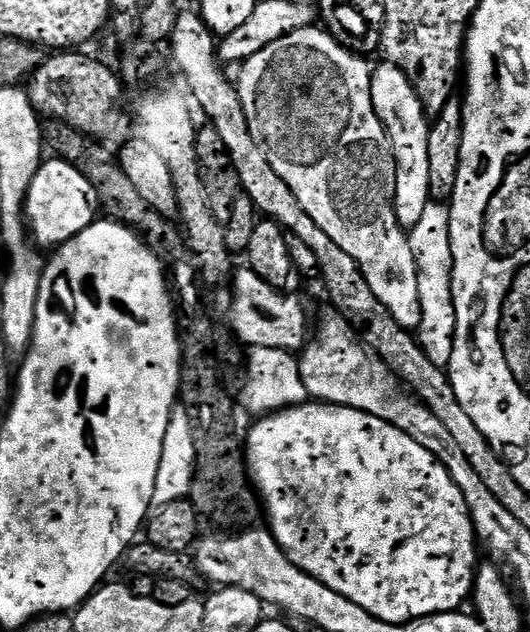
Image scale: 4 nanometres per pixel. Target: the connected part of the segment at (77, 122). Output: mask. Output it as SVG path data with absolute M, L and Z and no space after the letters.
M55 52L31 73L25 89L33 108L44 119L69 124L88 138L122 144L132 137L133 118L123 111L124 83L115 74L105 63L86 58L83 52Z

